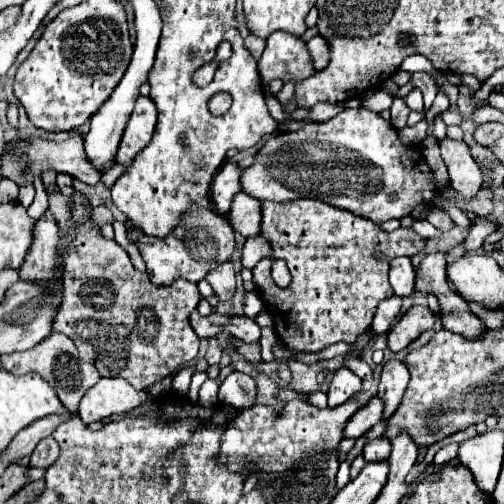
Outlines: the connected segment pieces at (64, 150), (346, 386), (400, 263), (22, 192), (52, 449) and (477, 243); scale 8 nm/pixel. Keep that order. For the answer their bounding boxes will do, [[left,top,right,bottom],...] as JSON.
[[2,134,100,186],[328,368,362,408],[390,258,414,294],[18,184,35,208],[30,436,60,468],[464,218,500,252]]

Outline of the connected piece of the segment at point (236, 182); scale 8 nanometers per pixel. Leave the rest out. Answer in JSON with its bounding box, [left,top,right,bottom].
[210,162,242,214]

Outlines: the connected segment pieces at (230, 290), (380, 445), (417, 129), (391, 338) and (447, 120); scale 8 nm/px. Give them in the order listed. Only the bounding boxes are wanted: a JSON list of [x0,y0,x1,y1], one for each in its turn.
[[206,262,234,300],[364,438,390,462],[398,119,428,144],[388,306,436,352],[442,102,462,124]]

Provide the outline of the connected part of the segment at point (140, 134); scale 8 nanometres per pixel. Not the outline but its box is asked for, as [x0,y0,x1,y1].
[116,96,156,168]

